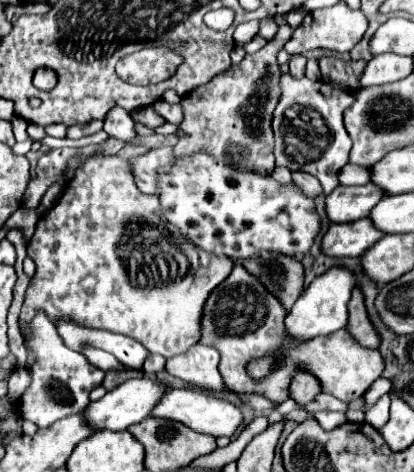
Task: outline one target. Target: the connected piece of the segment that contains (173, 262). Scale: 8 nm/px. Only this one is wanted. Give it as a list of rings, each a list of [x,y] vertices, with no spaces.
[[[98,156],[98,158],[86,160],[76,170],[76,176],[72,178],[72,182],[66,184],[64,192],[66,194],[62,194],[58,204],[40,218],[40,226],[36,228],[36,232],[30,240],[30,258],[36,262],[36,276],[30,278],[20,318],[32,318],[32,316],[36,316],[38,310],[44,310],[46,316],[52,320],[52,324],[56,324],[56,320],[76,320],[76,324],[84,324],[86,328],[100,328],[100,330],[124,334],[124,336],[130,336],[130,338],[138,340],[140,344],[144,344],[152,354],[162,354],[164,358],[172,358],[172,356],[188,350],[190,346],[194,346],[200,340],[202,306],[204,306],[208,294],[212,292],[212,288],[216,288],[232,272],[232,268],[234,268],[232,260],[228,260],[226,256],[220,256],[220,258],[208,256],[202,248],[196,248],[188,238],[184,238],[176,226],[168,224],[160,216],[158,196],[156,194],[142,194],[136,188],[136,182],[132,180],[132,168],[128,168],[128,160],[124,160],[120,156]]]

